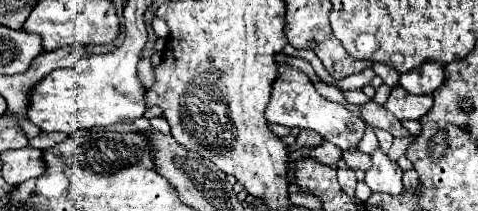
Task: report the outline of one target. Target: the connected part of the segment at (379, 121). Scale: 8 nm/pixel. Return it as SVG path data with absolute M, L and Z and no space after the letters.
M367 102L367 104L361 104L361 116L363 120L367 120L371 126L375 128L383 128L387 130L391 136L395 138L401 138L401 136L409 136L409 132L401 126L401 122L391 116L383 106L379 106L377 102Z

